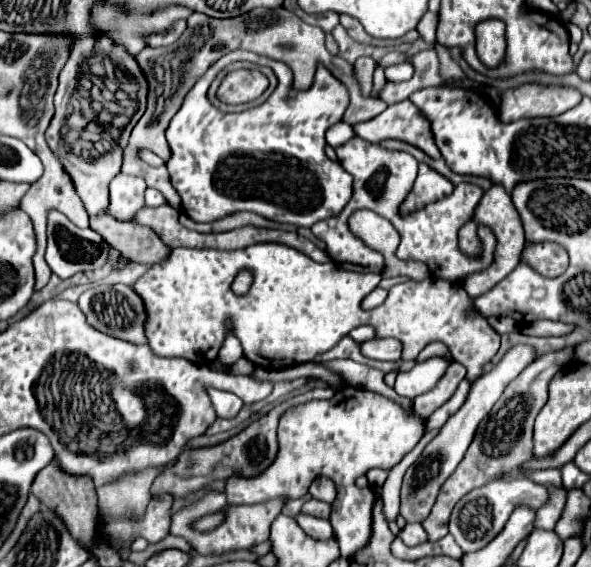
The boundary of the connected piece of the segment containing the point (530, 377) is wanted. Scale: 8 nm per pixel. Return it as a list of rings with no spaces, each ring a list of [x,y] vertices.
[[[564,347],[554,353],[544,353],[538,357],[532,365],[528,365],[518,379],[514,379],[506,391],[502,393],[500,401],[492,407],[492,411],[482,419],[478,425],[478,431],[474,435],[474,441],[470,443],[464,459],[456,467],[456,471],[444,481],[436,503],[430,511],[430,515],[422,521],[422,527],[428,535],[428,541],[438,541],[448,533],[448,517],[452,513],[452,507],[462,499],[466,493],[470,493],[476,487],[482,487],[490,479],[498,479],[504,473],[510,473],[520,463],[528,461],[532,457],[532,431],[534,431],[534,419],[548,401],[548,383],[552,381],[554,373],[562,369],[562,365],[574,361],[574,347]]]

